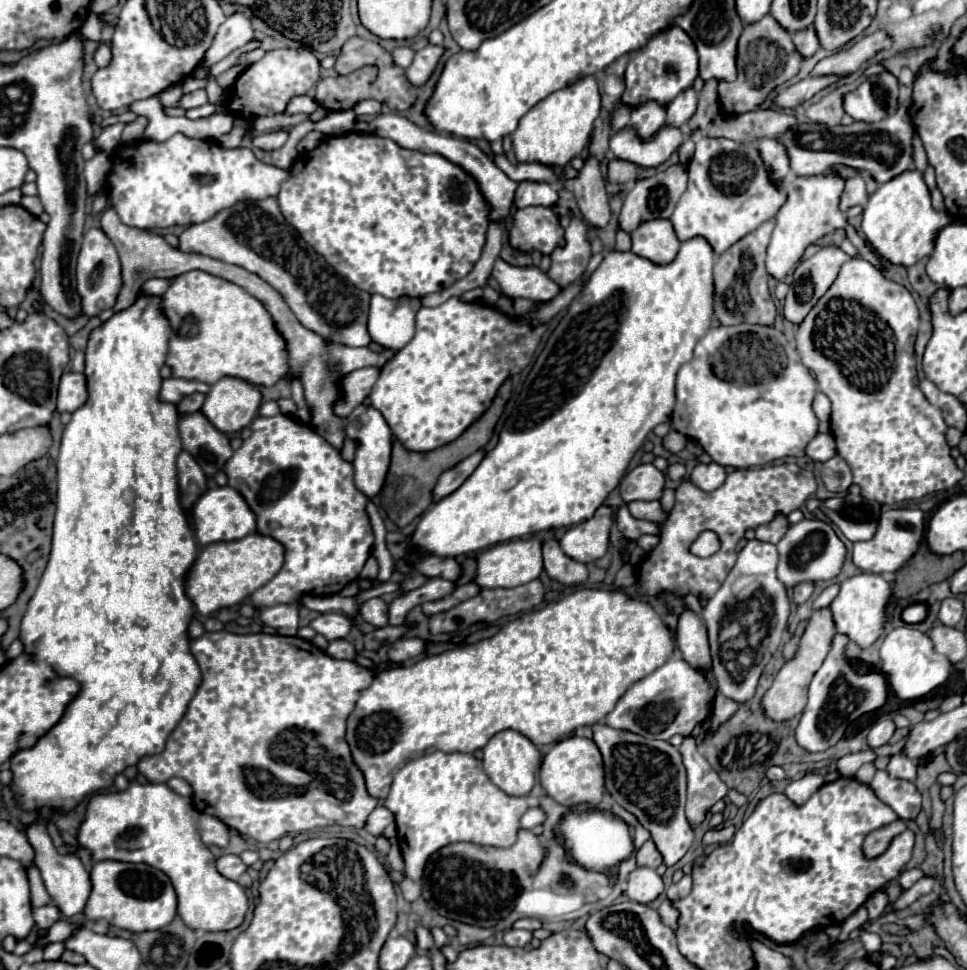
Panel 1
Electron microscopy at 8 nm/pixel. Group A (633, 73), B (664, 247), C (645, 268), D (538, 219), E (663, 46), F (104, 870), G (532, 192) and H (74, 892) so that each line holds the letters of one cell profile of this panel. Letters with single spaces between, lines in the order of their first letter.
A E
B
C
D
F
G
H

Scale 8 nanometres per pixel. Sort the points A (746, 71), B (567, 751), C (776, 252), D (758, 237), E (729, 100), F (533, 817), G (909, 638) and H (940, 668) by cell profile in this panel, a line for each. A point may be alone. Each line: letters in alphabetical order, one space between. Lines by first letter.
A E
B
C
D
F
G H

